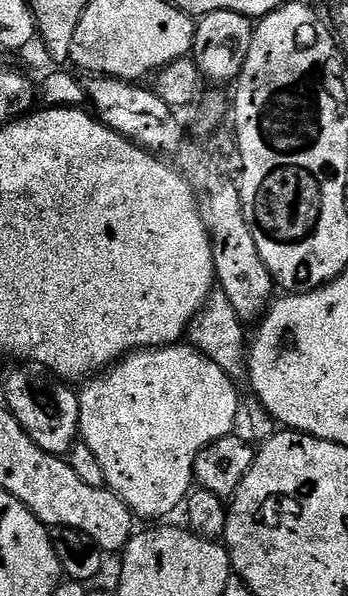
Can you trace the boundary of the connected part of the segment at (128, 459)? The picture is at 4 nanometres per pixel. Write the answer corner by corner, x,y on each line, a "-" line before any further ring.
190,342
167,344
165,348
143,348
137,352
131,352
129,356
119,360
109,370
87,379
81,385
78,392
78,401
80,402
79,437
81,443
88,446
88,450
92,450
92,454
96,454
96,458
104,470
106,487
129,506
131,513
135,517
141,518
141,516
147,516
150,522
158,522
161,521
158,520
161,516
170,516
177,508
179,511
183,507
186,497
192,491
191,481
194,480
194,463
198,455
212,442
216,442
220,438
233,433
240,407
238,388
239,385
235,381
230,380
224,370
216,366
215,362
210,361
204,353
199,352

